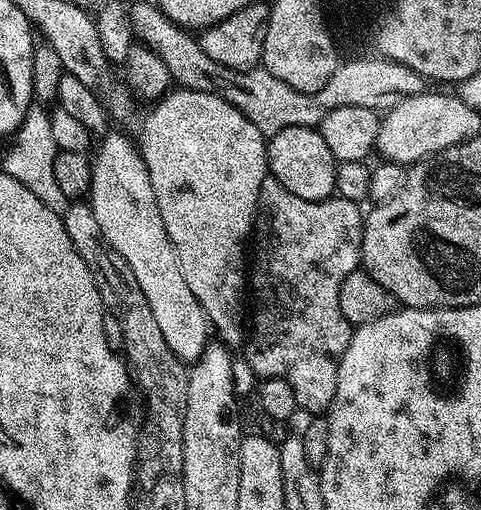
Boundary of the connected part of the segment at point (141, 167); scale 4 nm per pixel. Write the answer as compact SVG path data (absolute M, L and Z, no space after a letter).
M115 131L105 134L101 141L91 162L92 177L88 192L88 203L98 220L98 227L107 244L122 255L130 267L170 349L181 361L194 363L210 341L208 318L182 278L181 265L163 226L153 184L139 146L129 134L126 136Z

